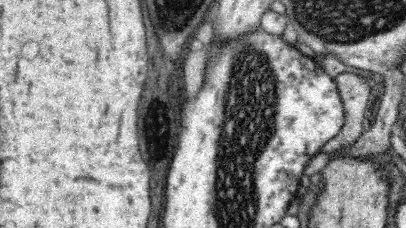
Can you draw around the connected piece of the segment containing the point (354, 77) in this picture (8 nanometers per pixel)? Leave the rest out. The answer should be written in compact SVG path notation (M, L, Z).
M344 72L333 79L343 102L345 121L340 132L320 148L320 153L324 154L336 152L338 148L357 140L363 133L362 120L368 106L368 96L373 90L370 80L359 74Z

